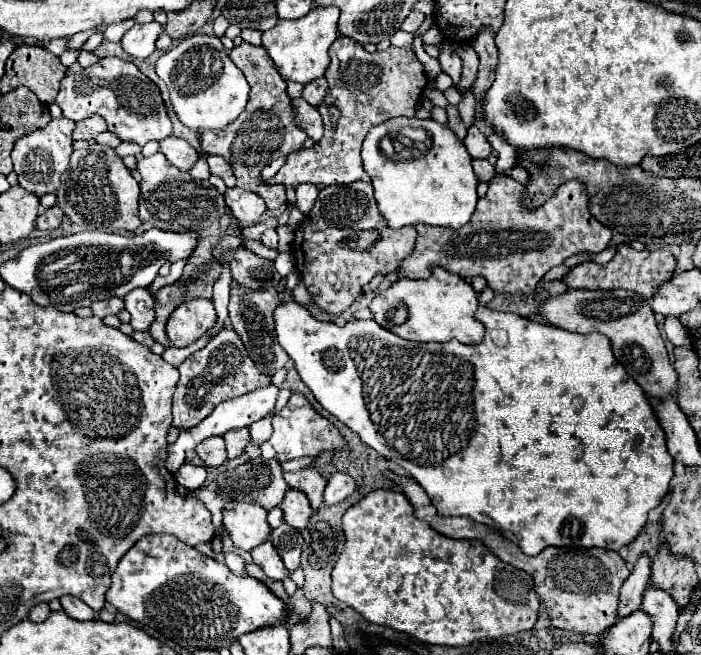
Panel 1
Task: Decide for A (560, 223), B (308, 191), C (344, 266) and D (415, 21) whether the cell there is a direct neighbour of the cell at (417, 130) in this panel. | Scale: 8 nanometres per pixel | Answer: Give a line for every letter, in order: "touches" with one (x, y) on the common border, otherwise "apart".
A: touches (450, 227)
B: apart
C: touches (381, 213)
D: apart

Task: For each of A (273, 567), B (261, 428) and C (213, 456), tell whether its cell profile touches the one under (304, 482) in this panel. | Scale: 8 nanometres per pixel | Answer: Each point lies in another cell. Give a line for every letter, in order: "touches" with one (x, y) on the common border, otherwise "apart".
A: apart
B: apart
C: apart

